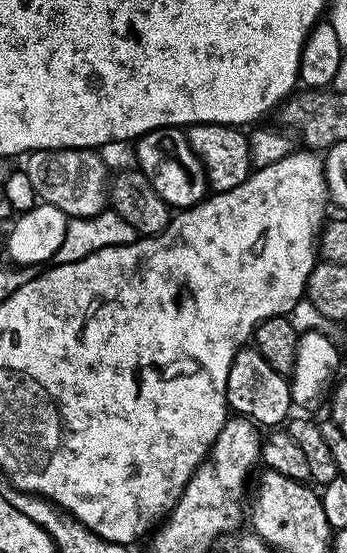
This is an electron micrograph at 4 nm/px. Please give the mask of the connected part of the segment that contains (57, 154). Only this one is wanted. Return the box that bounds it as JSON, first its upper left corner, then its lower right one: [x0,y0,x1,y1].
[25,149,109,218]

